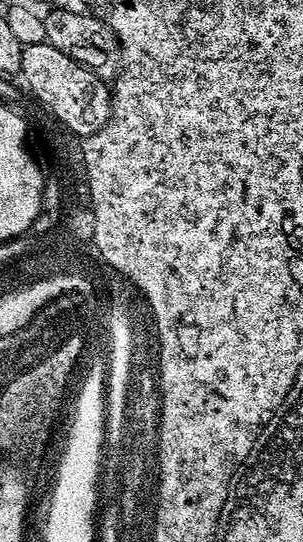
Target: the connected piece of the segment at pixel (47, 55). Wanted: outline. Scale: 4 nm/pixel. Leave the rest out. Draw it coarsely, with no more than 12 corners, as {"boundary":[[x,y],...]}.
{"boundary":[[49,43],[21,54],[27,88],[85,138],[111,117],[108,81]]}

